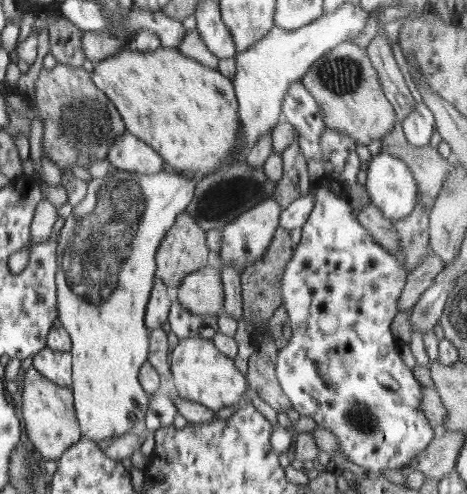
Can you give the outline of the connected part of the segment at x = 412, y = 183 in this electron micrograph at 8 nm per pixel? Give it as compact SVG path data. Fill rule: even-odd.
M380 152L372 156L366 171L366 190L369 192L371 202L378 206L384 218L389 218L391 221L406 218L412 212L419 196L419 187L408 165L388 152Z

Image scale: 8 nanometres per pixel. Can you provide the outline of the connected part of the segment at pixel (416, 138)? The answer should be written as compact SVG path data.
M422 102L402 124L405 138L414 147L428 145L436 129L433 113Z

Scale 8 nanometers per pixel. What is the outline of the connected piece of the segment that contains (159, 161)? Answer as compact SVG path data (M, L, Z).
M128 131L112 145L107 159L118 170L132 173L156 174L169 170L158 152Z

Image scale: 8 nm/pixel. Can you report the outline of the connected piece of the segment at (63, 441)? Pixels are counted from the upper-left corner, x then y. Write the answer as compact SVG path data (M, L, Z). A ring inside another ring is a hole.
M34 367L25 370L22 388L22 414L27 427L27 440L34 445L45 461L58 461L73 445L82 440L79 419L76 418L74 391L70 387L58 386Z

